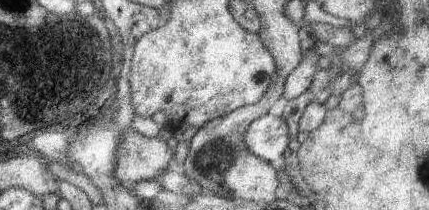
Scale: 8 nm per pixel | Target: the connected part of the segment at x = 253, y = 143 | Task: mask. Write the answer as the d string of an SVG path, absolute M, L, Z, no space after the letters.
M269 113L253 120L243 136L248 150L269 163L286 155L290 142L285 120Z

